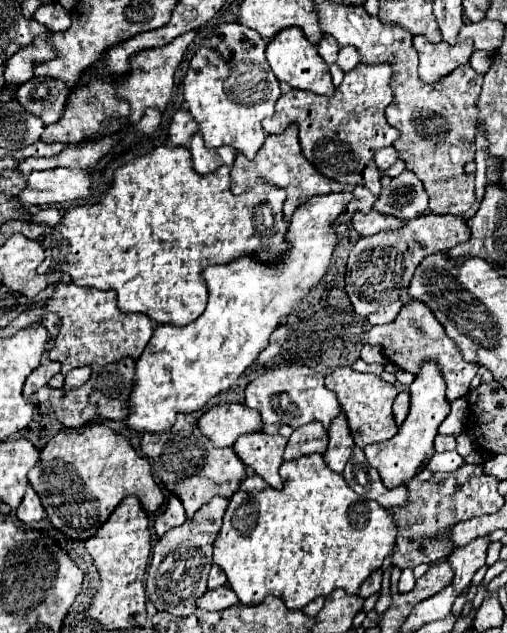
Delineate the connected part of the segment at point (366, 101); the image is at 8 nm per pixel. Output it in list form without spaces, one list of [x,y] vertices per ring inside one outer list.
[[[360,63],[358,67],[354,67],[352,71],[348,71],[344,75],[344,81],[336,87],[334,97],[322,97],[310,91],[300,91],[300,89],[292,89],[290,93],[282,95],[276,101],[276,111],[274,115],[266,117],[262,121],[262,127],[266,133],[280,133],[282,129],[286,129],[290,123],[298,123],[298,137],[300,137],[300,147],[302,153],[308,161],[332,161],[332,167],[318,167],[318,171],[338,183],[348,183],[348,185],[364,185],[368,187],[374,195],[380,193],[380,171],[374,165],[374,153],[376,149],[382,147],[390,147],[398,137],[398,129],[394,129],[392,125],[388,125],[384,109],[388,103],[392,103],[392,89],[390,89],[390,79],[392,79],[392,67],[386,63],[380,65],[366,65]]]

